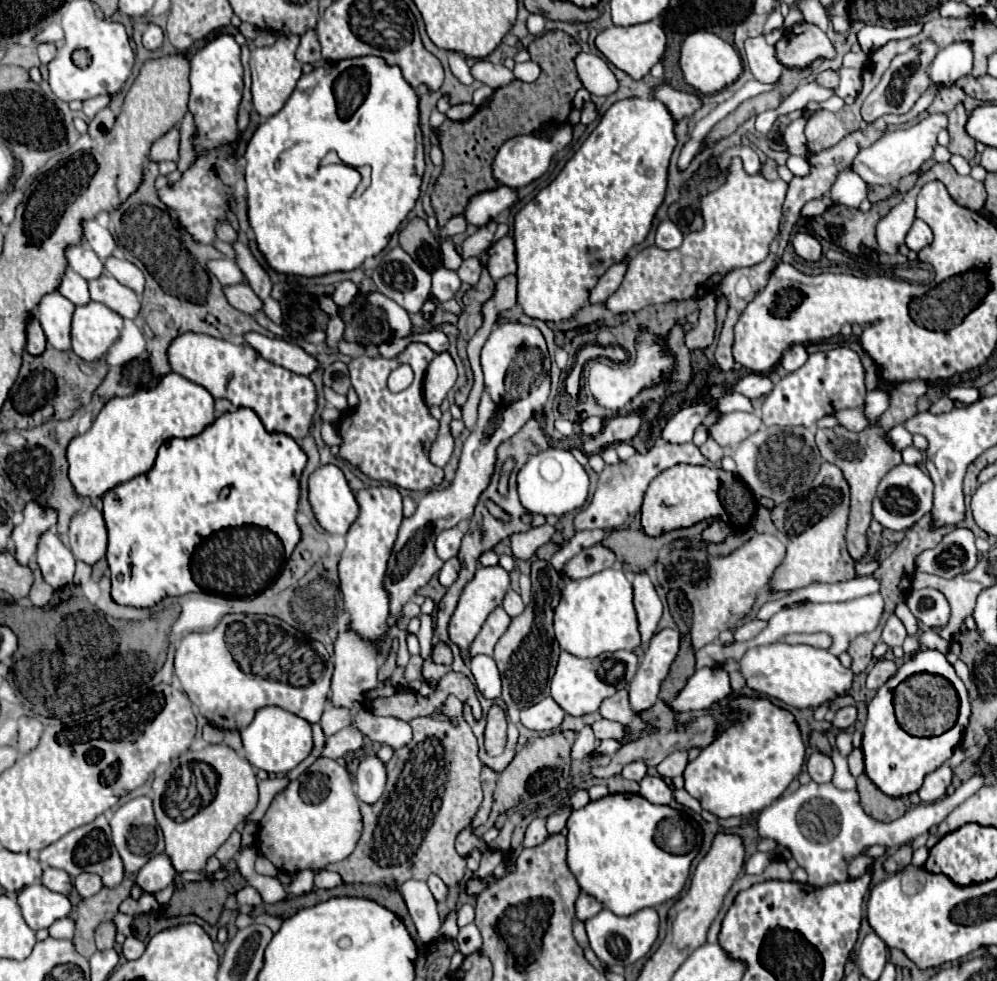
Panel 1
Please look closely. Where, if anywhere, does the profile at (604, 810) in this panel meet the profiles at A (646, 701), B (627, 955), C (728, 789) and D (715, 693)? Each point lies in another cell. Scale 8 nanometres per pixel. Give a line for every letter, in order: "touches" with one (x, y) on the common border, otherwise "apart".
A: apart
B: touches (630, 914)
C: apart
D: apart

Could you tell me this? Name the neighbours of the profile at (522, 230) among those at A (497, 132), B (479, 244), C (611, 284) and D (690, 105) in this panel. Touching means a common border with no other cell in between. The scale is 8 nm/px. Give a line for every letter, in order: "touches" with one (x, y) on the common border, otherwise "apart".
A: apart
B: apart
C: touches (602, 275)
D: touches (666, 107)

